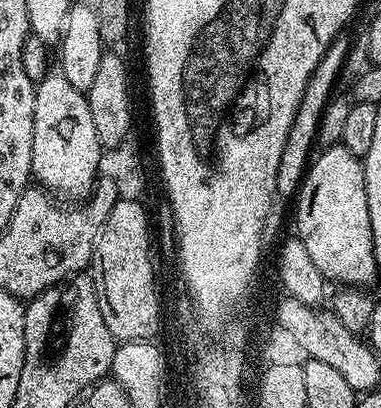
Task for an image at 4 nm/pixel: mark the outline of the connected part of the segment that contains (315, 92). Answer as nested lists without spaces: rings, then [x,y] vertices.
[[[344,32],[338,34],[327,48],[320,64],[313,70],[313,74],[309,78],[308,88],[305,89],[305,94],[301,98],[300,108],[297,109],[297,114],[294,117],[292,128],[289,129],[288,140],[285,141],[284,153],[280,156],[280,165],[277,168],[278,189],[285,199],[293,197],[301,187],[310,160],[310,155],[308,156],[308,154],[312,144],[314,145],[315,143],[322,113],[333,95],[334,82],[350,48],[350,40],[347,36],[348,34]]]

